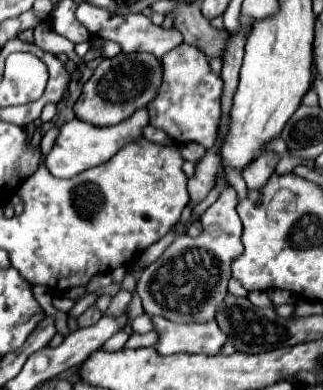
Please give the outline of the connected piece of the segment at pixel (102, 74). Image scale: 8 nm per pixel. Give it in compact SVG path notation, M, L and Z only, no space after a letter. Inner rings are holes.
M120 53L112 59L102 59L94 75L84 83L82 95L74 105L74 115L76 119L90 125L116 125L128 119L136 109L146 107L148 101L152 101L162 81L160 77L160 61L150 53Z

